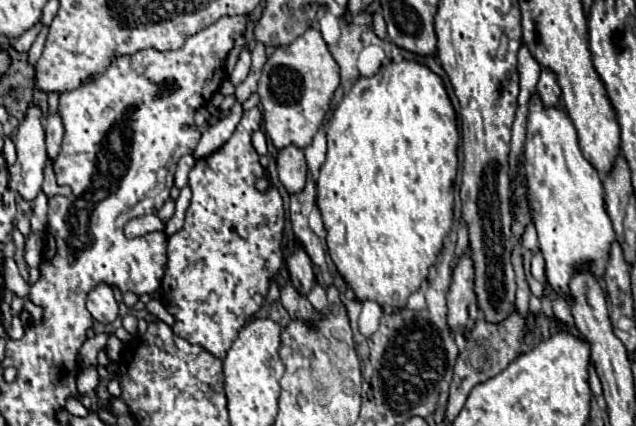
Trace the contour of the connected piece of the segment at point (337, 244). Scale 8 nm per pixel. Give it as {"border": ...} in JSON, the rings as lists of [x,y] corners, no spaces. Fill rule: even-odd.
{"border":[[[400,61],[388,63],[372,77],[360,77],[352,89],[346,93],[342,103],[336,107],[330,129],[328,129],[328,151],[326,161],[320,167],[320,177],[316,181],[316,203],[322,213],[322,221],[326,227],[326,247],[328,255],[332,257],[338,273],[344,277],[346,285],[354,291],[358,301],[376,301],[380,307],[392,307],[400,311],[406,307],[408,295],[416,293],[420,285],[428,279],[430,267],[434,265],[438,253],[442,251],[442,241],[450,233],[452,227],[452,207],[454,207],[454,179],[458,171],[458,127],[456,127],[456,113],[448,99],[448,93],[442,85],[442,79],[434,75],[428,67],[416,61]]]}

